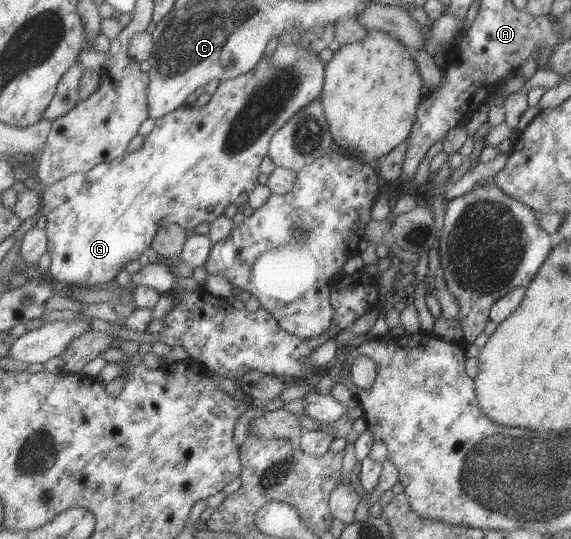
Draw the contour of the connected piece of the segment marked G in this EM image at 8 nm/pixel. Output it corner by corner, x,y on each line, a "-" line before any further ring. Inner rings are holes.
298,42
278,44
276,50
270,56
263,56
263,59
250,72
220,82
211,99
205,105
201,107
185,105
156,120
153,129
144,138
143,146
138,150
133,152
126,151
118,159
99,164
91,171
74,173
62,179
59,183
46,186
42,192
42,210
47,217
45,231
49,236
48,250
52,260
47,273
48,277
58,283
62,291
74,286
86,287
103,282
112,282
126,268
128,262
131,260
139,260
142,254
148,250
148,247
152,246
155,236
163,225
176,223
186,230
193,230
198,224
204,224
206,222
210,225
214,223
219,216
222,216
226,212
226,208
230,204
235,204
240,209
243,204
248,202
250,194
258,186
260,164
262,164
262,160
266,156
269,156
269,148
271,147
272,139
275,138
276,132
296,116
297,113
304,110
309,104
314,103
316,99
324,98
326,68
327,63
320,60
317,52
309,51
307,48
301,47

